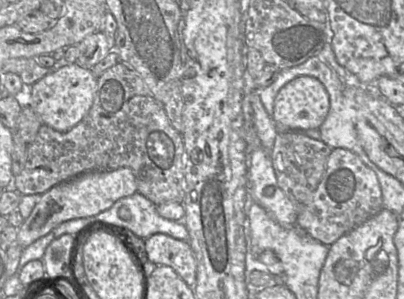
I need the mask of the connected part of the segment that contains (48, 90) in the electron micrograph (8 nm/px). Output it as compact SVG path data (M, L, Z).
M59 64L46 76L27 88L25 102L37 114L41 122L56 131L66 132L76 126L90 110L97 86L97 78L91 69L74 64Z

